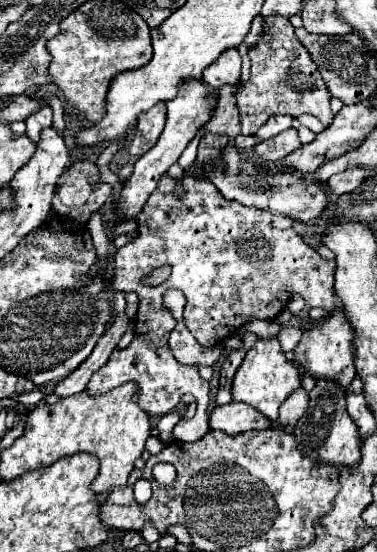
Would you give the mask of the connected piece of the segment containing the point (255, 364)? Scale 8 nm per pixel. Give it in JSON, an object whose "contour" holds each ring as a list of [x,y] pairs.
{"contour":[[[259,338],[253,344],[253,348],[247,352],[247,356],[243,358],[243,364],[239,366],[239,370],[235,374],[233,400],[239,400],[239,402],[245,402],[245,404],[253,406],[261,414],[265,414],[271,422],[275,422],[277,414],[279,414],[279,406],[299,386],[301,386],[299,368],[291,360],[287,360],[287,356],[281,350],[277,338],[267,338],[267,340]]]}

